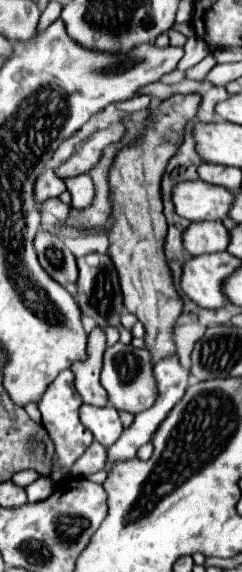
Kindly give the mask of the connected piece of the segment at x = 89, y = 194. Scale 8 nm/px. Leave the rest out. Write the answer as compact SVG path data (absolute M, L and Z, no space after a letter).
M81 174L81 176L69 178L69 180L65 180L65 184L67 184L67 190L73 196L71 206L75 210L85 210L89 204L93 204L95 188L93 188L93 182L91 182L89 174Z

